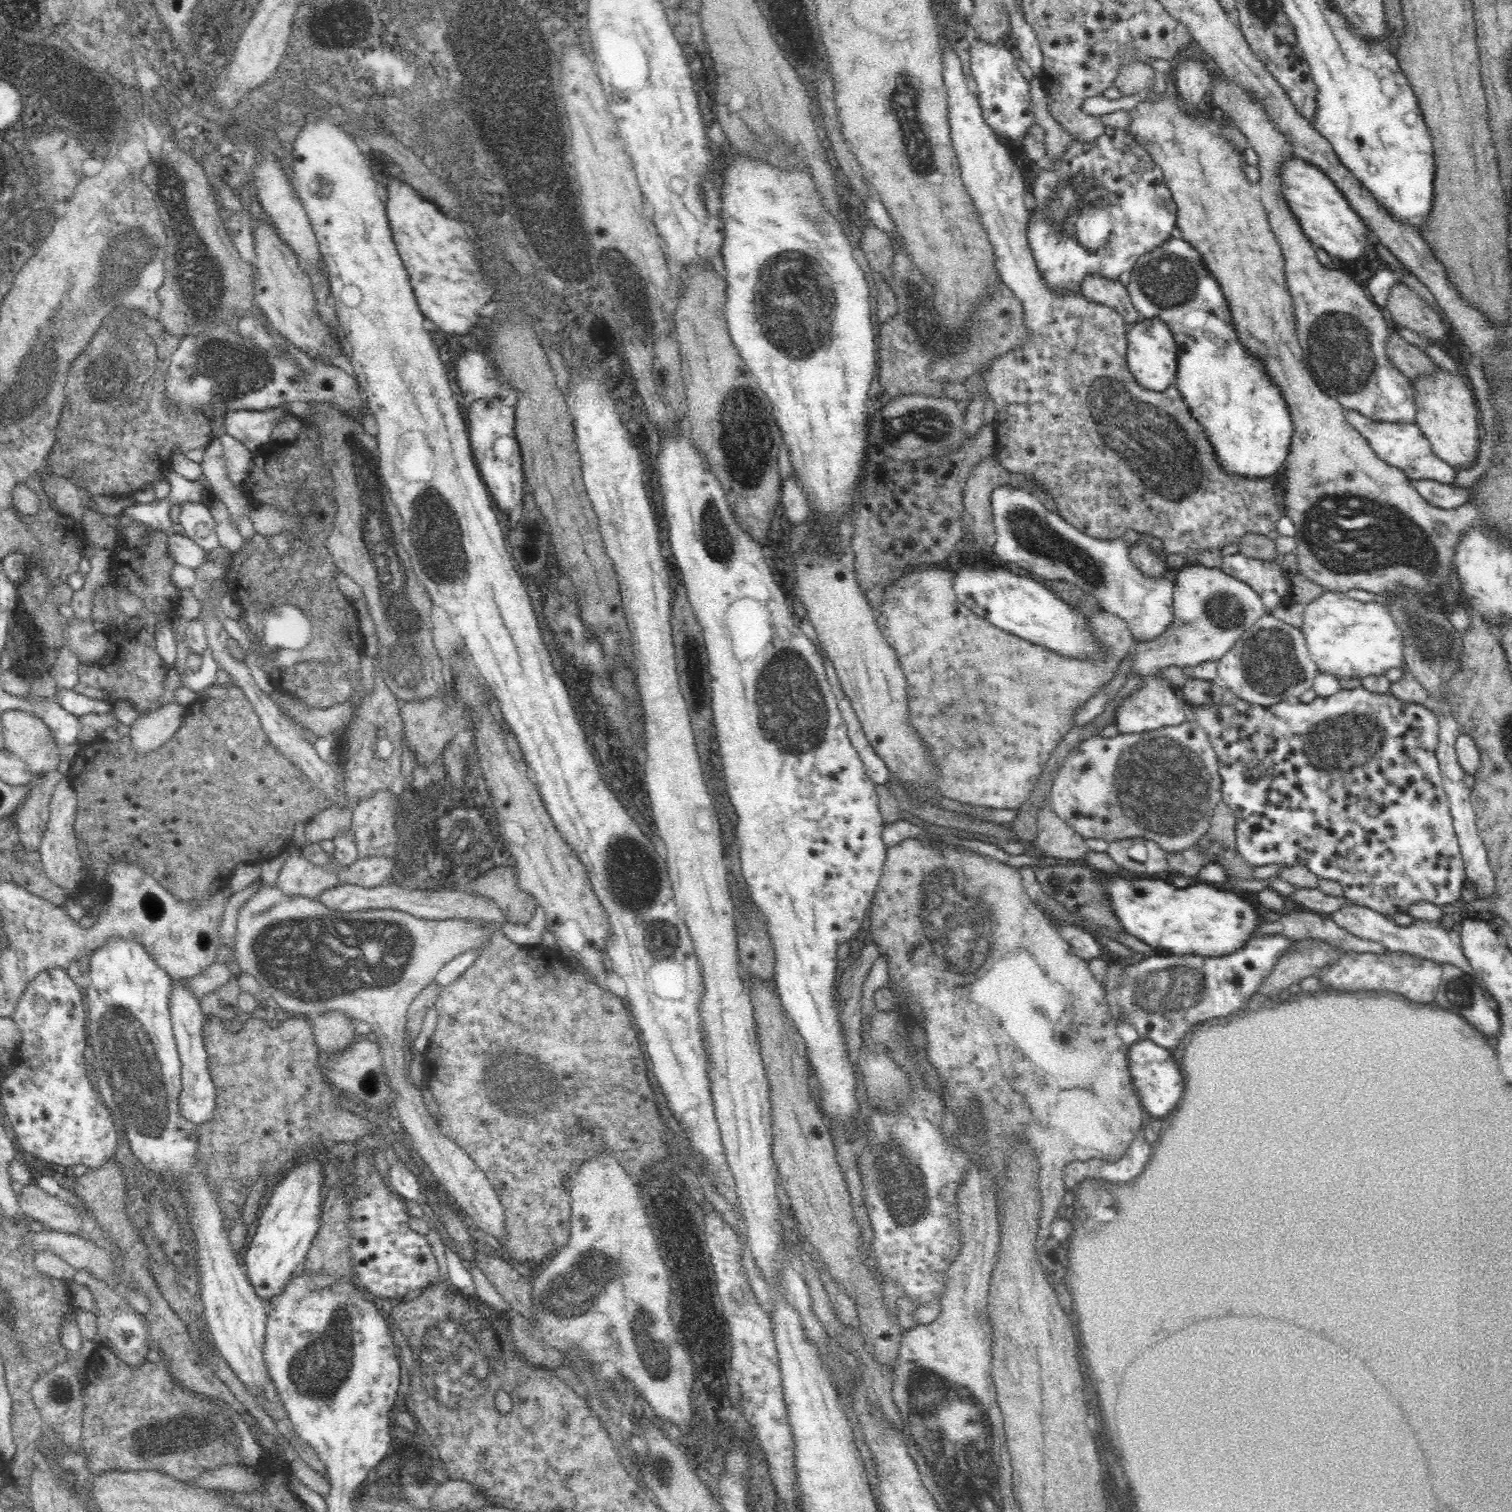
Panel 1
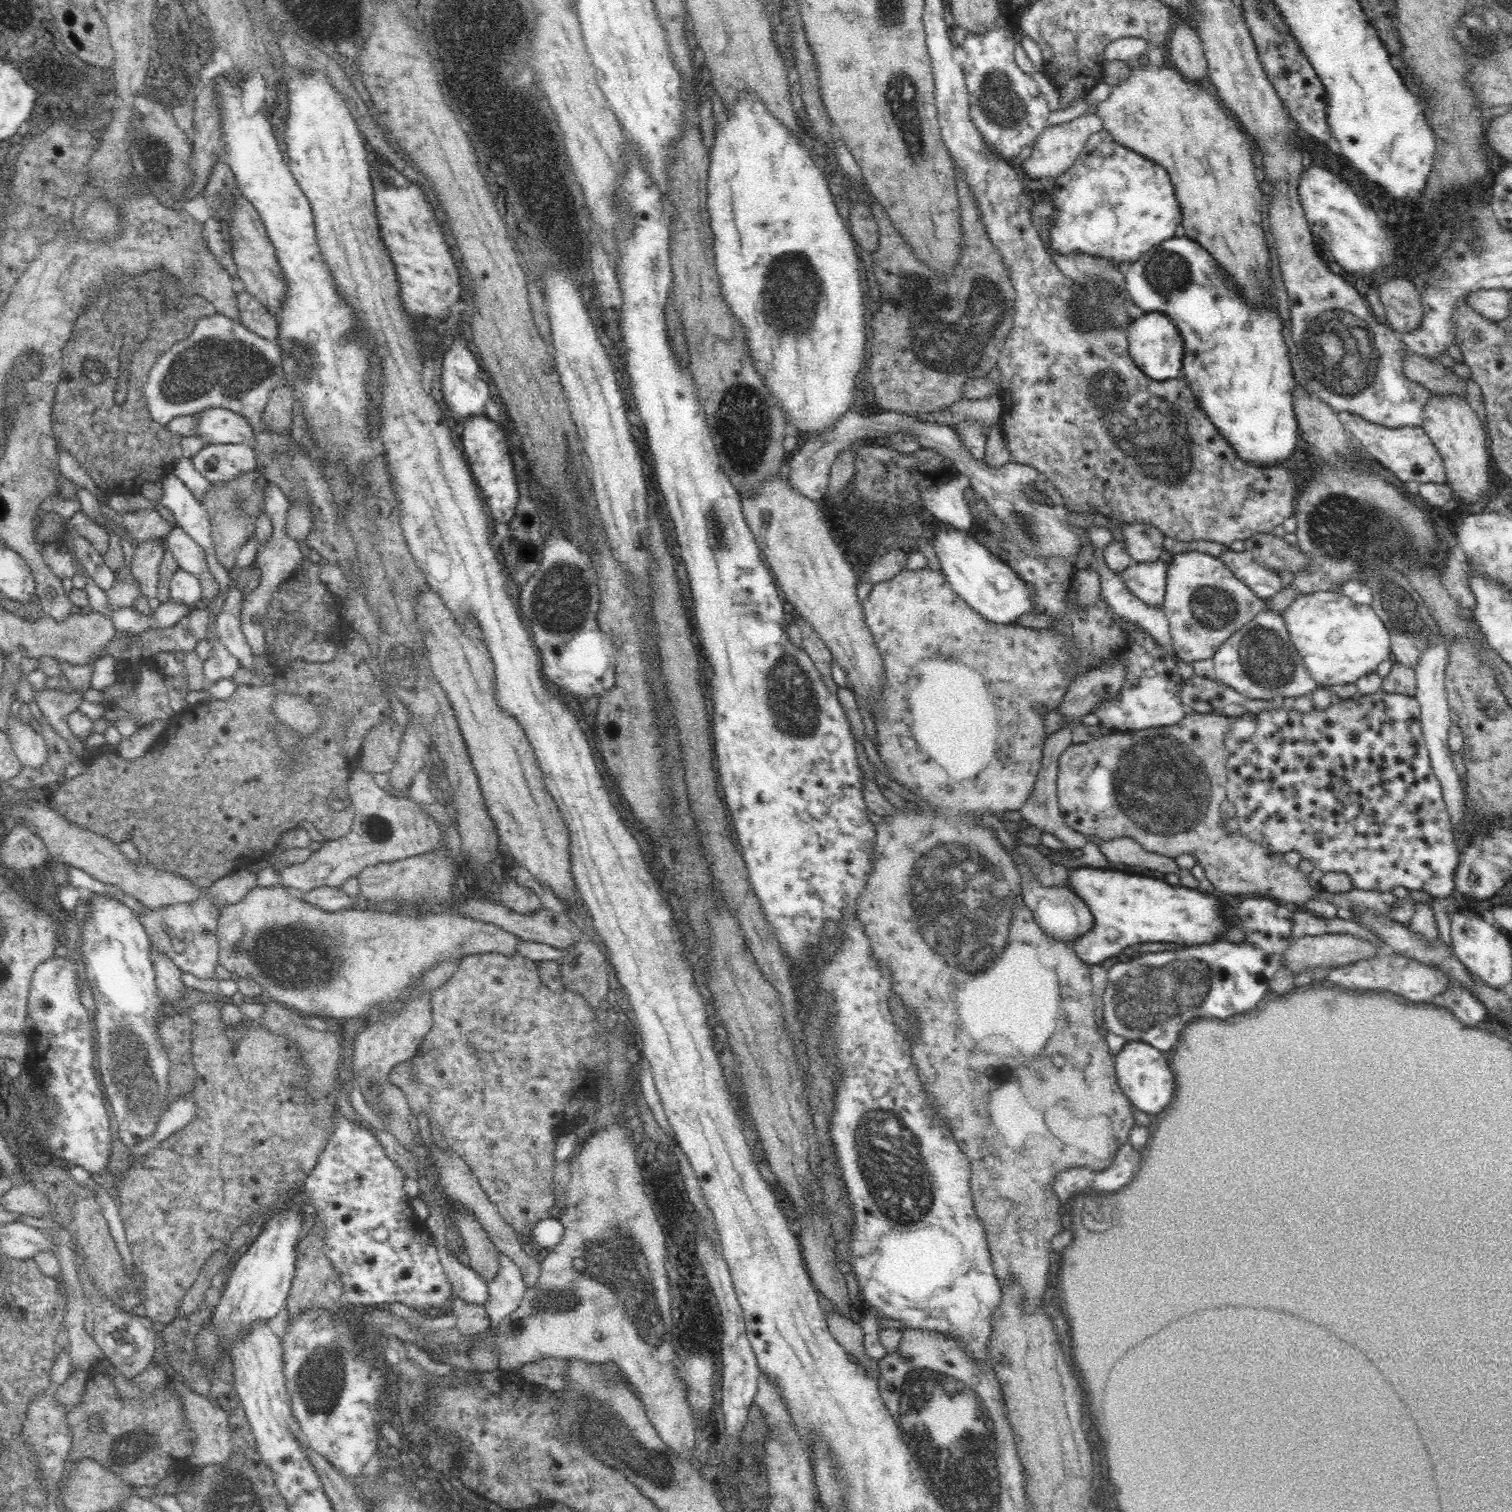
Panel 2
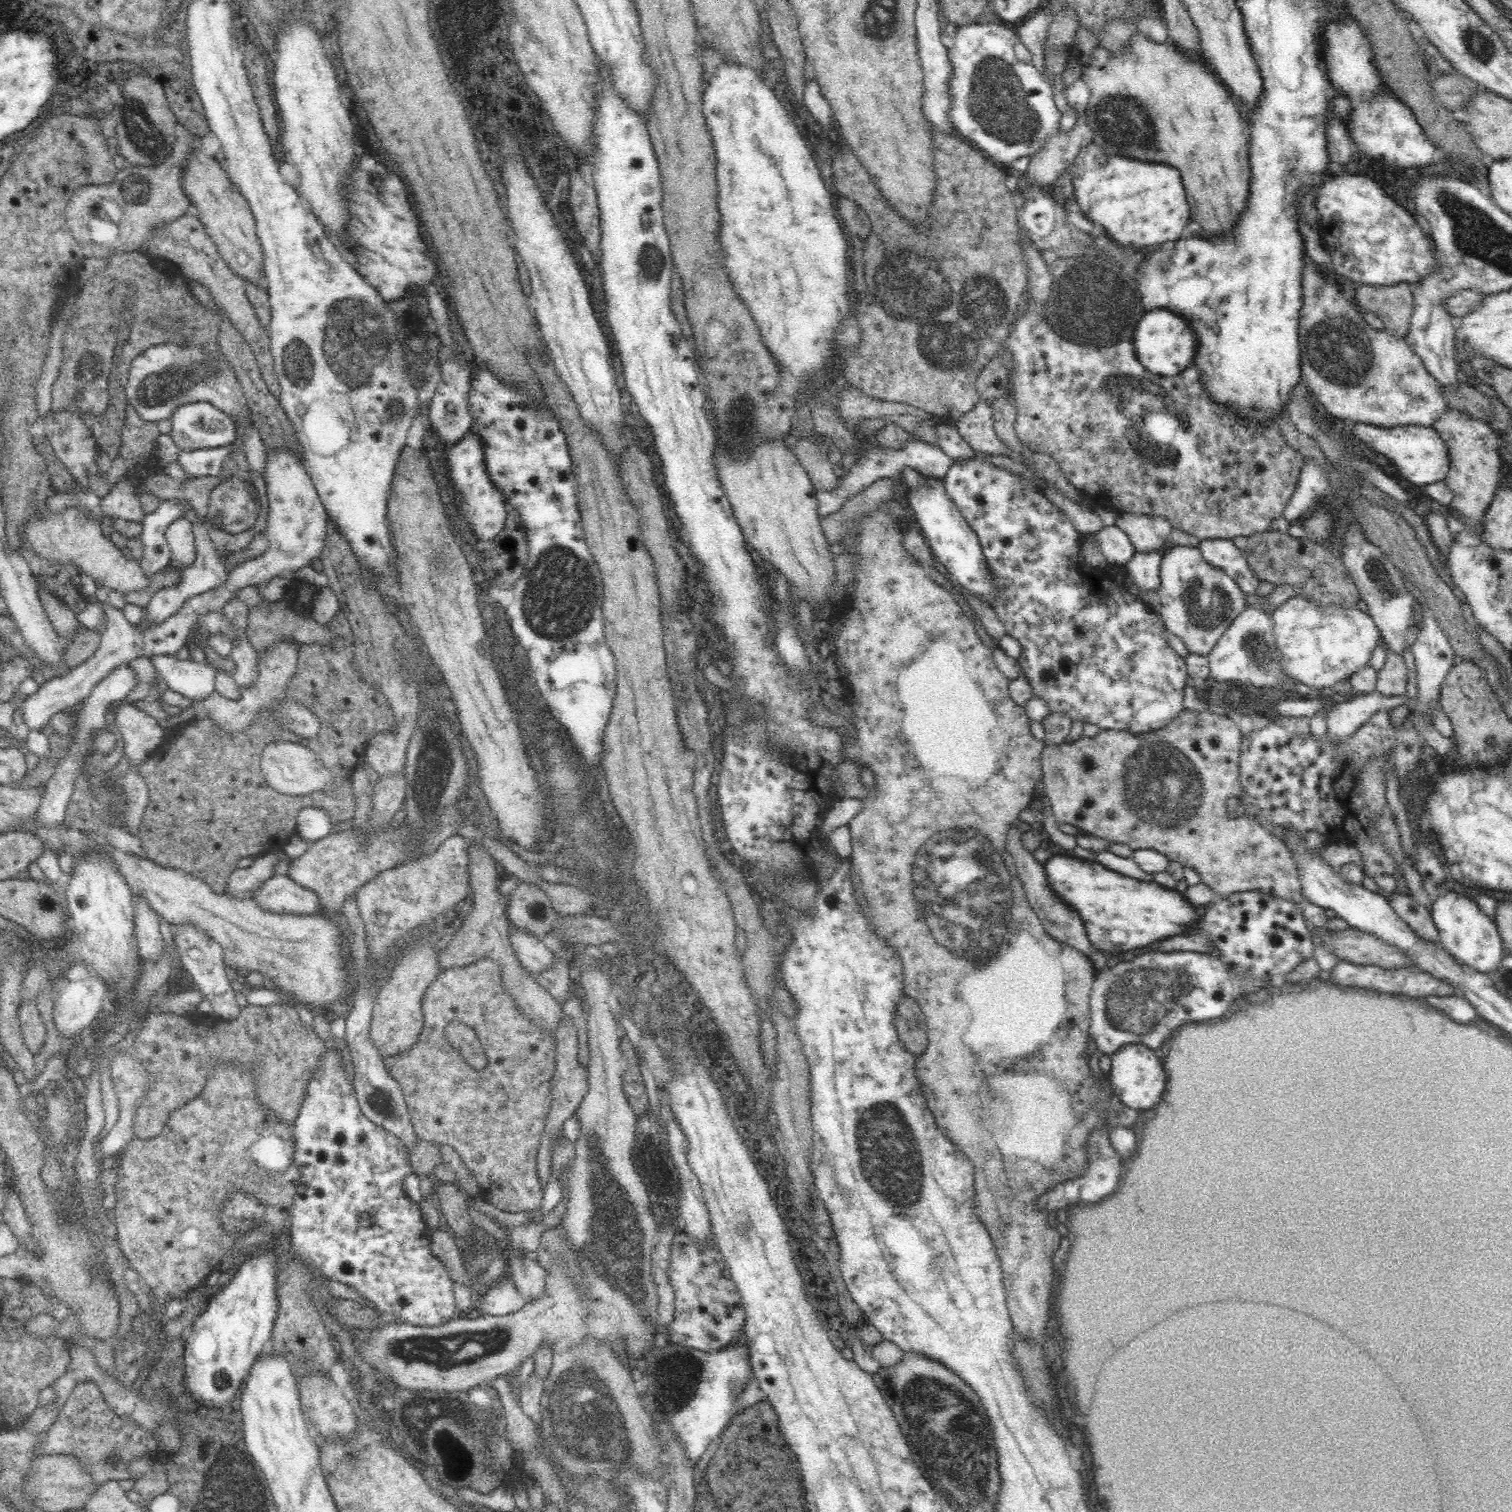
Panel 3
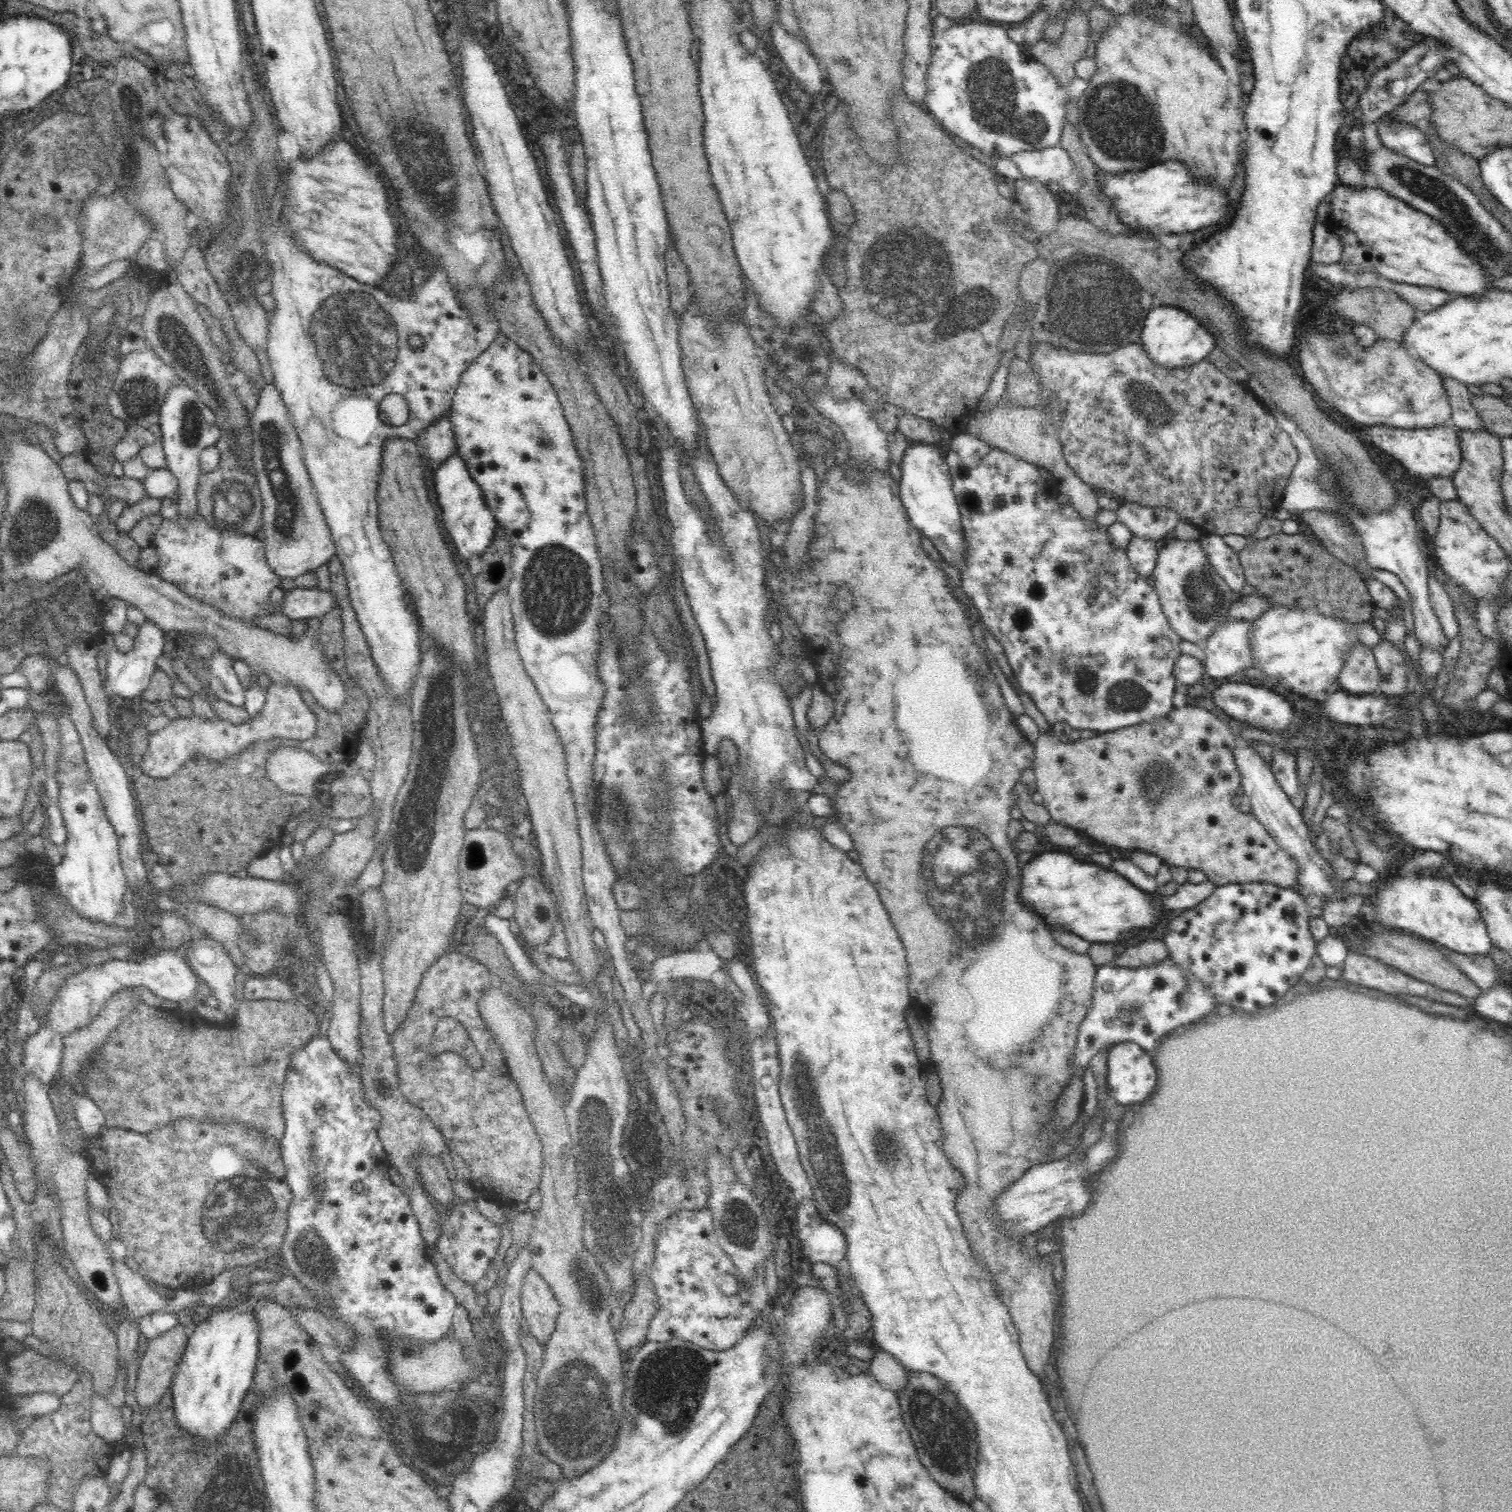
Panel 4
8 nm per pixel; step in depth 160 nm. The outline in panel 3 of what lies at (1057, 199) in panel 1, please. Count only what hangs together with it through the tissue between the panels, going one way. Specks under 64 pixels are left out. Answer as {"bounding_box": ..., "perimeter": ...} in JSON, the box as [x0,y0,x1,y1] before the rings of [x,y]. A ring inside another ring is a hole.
{"bounding_box":[1069,141,1190,249],"perimeter":[[[1091,141],[1077,155],[1069,167],[1074,195],[1081,211],[1096,225],[1102,225],[1106,235],[1124,247],[1136,249],[1154,249],[1168,241],[1177,241],[1186,226],[1190,226],[1190,210],[1182,184],[1180,171],[1170,165],[1146,163],[1136,159],[1106,155],[1102,148]]]}

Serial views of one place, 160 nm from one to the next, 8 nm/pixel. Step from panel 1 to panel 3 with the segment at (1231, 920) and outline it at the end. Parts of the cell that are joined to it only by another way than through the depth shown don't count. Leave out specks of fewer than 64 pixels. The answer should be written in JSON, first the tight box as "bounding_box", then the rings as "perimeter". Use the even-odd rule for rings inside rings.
{"bounding_box":[1044,855,1200,957],"perimeter":[[[1052,855],[1045,862],[1044,870],[1051,889],[1080,915],[1092,948],[1109,957],[1120,950],[1126,952],[1132,948],[1152,944],[1164,936],[1187,934],[1200,920],[1194,911],[1196,906],[1175,888],[1168,889],[1154,880],[1146,882],[1130,878],[1128,873],[1116,872],[1096,860],[1086,861],[1076,856]]]}

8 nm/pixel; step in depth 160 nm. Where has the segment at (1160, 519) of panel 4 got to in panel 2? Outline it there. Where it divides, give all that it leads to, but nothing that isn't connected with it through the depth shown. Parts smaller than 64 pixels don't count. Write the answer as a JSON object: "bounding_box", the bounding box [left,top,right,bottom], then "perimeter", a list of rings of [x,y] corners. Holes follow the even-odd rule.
{"bounding_box":[1121,523,1165,563],"perimeter":[[[1126,523],[1121,532],[1126,551],[1133,563],[1156,562],[1162,552],[1165,537],[1160,530],[1142,523]]]}

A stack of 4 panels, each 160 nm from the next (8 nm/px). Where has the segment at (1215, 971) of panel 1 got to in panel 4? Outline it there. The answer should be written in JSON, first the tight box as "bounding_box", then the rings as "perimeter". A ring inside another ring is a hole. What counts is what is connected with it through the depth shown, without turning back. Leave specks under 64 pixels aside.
{"bounding_box":[1073,957,1214,1071],"perimeter":[[[1169,957],[1154,966],[1102,965],[1097,967],[1093,987],[1092,1006],[1080,1023],[1073,1071],[1084,1071],[1096,1054],[1120,1042],[1134,1042],[1146,1048],[1146,1052],[1154,1052],[1156,1042],[1159,1044],[1164,1034],[1196,1022],[1214,1008],[1214,995],[1208,988]]]}

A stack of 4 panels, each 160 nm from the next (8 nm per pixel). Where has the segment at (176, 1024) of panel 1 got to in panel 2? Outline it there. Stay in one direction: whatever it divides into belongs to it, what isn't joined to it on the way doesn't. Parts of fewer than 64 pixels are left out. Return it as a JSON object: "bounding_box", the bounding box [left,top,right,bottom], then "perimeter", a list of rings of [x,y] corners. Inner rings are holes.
{"bounding_box":[129,945,196,1157],"perimeter":[[[151,945],[151,961],[157,989],[168,998],[168,1003],[178,1002],[184,997],[182,990],[185,987],[182,983],[181,970],[168,955],[160,953],[154,945]],[[189,1093],[170,1100],[164,1116],[158,1122],[158,1128],[154,1130],[154,1134],[135,1147],[129,1147],[130,1150],[134,1150],[134,1155],[140,1157],[149,1153],[165,1138],[175,1134],[184,1126],[188,1126],[196,1118],[196,1104],[194,1104],[193,1099],[194,1094]]]}

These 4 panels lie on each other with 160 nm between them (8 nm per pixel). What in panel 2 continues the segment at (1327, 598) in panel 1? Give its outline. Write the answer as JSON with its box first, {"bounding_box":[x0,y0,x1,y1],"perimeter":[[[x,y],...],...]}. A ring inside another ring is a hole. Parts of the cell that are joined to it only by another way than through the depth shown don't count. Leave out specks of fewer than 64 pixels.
{"bounding_box":[1281,590,1392,687],"perimeter":[[[1341,590],[1300,595],[1281,615],[1295,649],[1318,685],[1330,687],[1334,684],[1355,683],[1358,678],[1376,672],[1378,664],[1392,656],[1390,634],[1383,620],[1371,605],[1357,605],[1348,596],[1344,596]]]}

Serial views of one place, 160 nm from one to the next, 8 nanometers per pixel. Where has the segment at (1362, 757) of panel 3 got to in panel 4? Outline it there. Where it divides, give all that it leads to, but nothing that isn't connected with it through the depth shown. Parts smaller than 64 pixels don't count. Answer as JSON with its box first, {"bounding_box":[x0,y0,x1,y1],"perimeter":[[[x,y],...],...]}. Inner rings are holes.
{"bounding_box":[1268,748,1306,812],"perimeter":[[[1273,748],[1273,758],[1268,765],[1274,773],[1274,778],[1280,784],[1280,787],[1284,789],[1292,805],[1302,812],[1304,803],[1306,800],[1306,792],[1303,793],[1300,788],[1300,782],[1298,781],[1298,772],[1296,771],[1297,758],[1293,754],[1285,749]]]}

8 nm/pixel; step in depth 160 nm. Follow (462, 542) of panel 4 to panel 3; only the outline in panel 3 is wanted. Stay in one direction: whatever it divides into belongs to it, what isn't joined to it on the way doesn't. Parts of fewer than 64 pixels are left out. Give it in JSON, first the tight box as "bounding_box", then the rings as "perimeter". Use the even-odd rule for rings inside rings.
{"bounding_box":[446,429,507,540],"perimeter":[[[471,429],[466,432],[460,442],[451,446],[446,452],[449,478],[455,492],[458,494],[458,510],[466,520],[470,530],[477,540],[494,540],[495,536],[504,528],[507,512],[505,496],[494,486],[485,467],[485,454],[480,435]]]}

